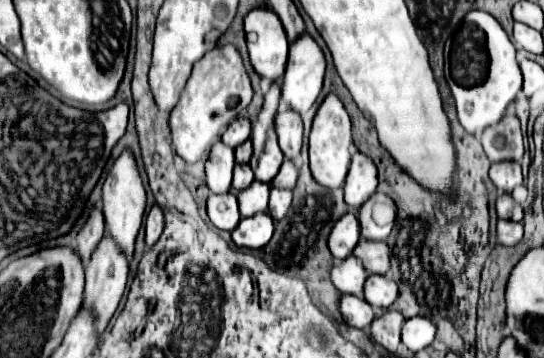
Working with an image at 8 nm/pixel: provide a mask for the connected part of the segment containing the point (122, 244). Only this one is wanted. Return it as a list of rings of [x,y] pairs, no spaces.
[[[124,151],[116,163],[112,165],[106,181],[104,181],[104,189],[102,189],[102,201],[104,201],[104,221],[106,221],[106,235],[120,247],[120,251],[124,253],[124,257],[128,261],[132,261],[134,255],[134,241],[138,235],[138,229],[142,225],[142,217],[144,217],[144,207],[146,207],[146,191],[142,187],[142,179],[138,175],[136,169],[136,161],[132,157],[132,153]]]

